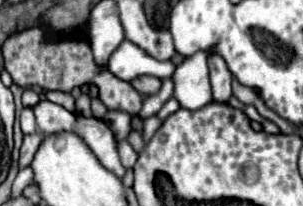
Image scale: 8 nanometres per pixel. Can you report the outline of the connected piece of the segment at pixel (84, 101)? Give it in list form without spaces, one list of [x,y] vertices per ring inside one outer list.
[[[82,94],[78,99],[76,99],[76,113],[84,116],[91,117],[91,97],[88,94]]]

